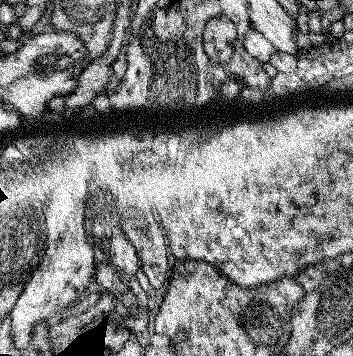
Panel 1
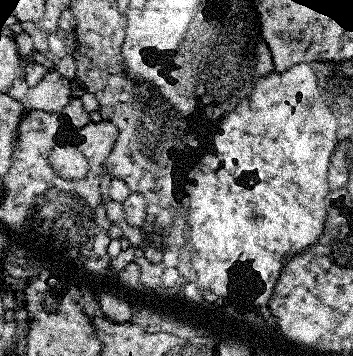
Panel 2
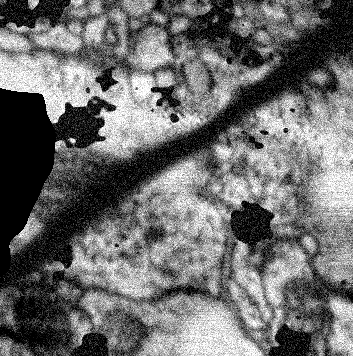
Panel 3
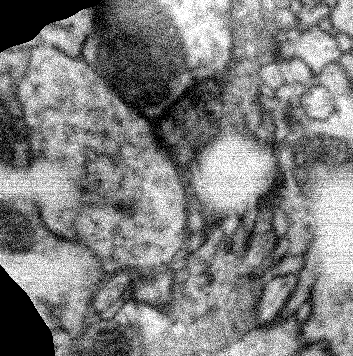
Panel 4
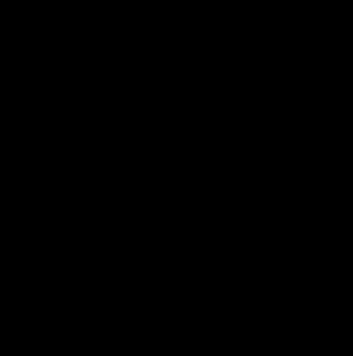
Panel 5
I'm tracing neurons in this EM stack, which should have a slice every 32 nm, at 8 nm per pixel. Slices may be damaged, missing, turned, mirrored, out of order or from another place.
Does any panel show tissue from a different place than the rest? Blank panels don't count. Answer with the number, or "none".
none

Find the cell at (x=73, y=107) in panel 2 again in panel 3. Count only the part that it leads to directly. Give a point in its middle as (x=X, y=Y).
(x=166, y=79)

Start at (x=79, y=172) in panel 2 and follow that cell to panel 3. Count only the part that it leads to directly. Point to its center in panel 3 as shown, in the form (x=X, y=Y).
(x=194, y=71)

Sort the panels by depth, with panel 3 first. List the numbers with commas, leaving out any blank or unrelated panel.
3, 4, 1, 2

